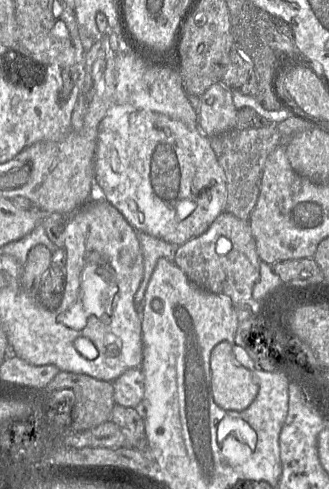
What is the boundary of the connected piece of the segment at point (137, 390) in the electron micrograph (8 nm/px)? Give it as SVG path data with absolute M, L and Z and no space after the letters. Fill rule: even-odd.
M131 368L112 382L114 402L125 407L138 406L144 397L144 374L140 368Z

